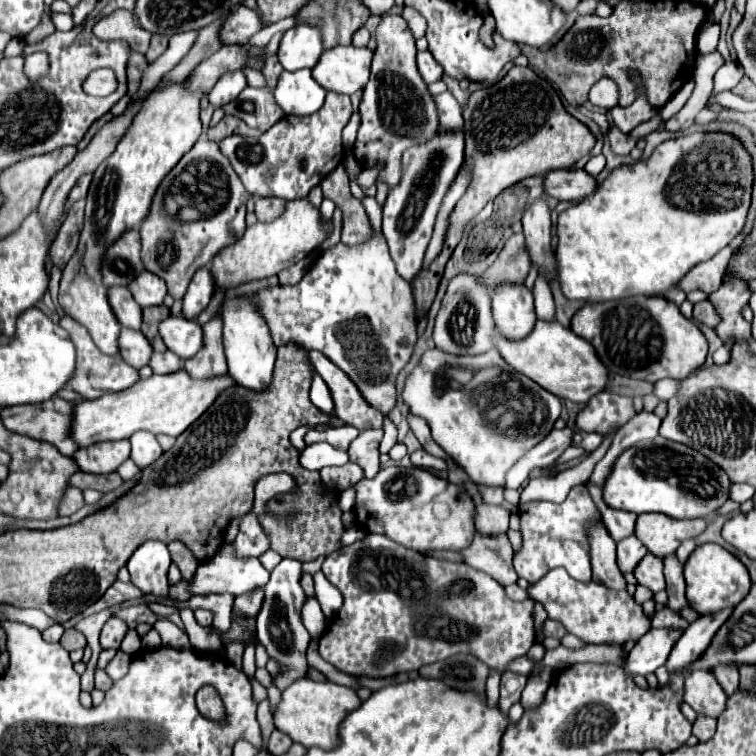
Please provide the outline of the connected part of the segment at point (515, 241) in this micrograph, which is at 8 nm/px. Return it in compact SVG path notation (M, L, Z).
M513 234L507 238L503 250L499 252L499 258L495 264L483 274L485 282L493 288L497 282L523 282L531 266L531 258L525 246L523 234Z

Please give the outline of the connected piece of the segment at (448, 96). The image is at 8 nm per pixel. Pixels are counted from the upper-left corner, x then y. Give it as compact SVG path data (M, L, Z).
M445 90L443 94L437 94L435 104L437 104L437 114L439 114L439 120L441 120L441 128L456 130L463 127L462 107L459 106L459 102L455 100L455 96L449 90Z

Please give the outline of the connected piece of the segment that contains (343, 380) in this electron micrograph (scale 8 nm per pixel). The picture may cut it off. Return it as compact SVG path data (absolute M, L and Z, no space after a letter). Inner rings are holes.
M311 350L309 358L331 390L337 418L341 418L345 424L351 424L359 430L383 426L383 414L379 410L373 410L373 406L369 406L365 398L361 398L357 386L353 384L351 378L345 376L341 368L337 368L333 362L329 362L329 358L325 358L325 354L317 350Z

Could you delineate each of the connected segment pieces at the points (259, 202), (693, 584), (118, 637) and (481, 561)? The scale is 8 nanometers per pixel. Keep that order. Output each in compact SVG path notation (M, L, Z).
M253 196L253 202L255 202L257 220L261 220L261 222L269 222L271 218L277 218L277 214L281 214L283 206L285 206L285 200L281 200L281 198L257 198L257 196Z
M703 544L693 550L685 562L685 582L689 606L699 614L715 614L725 608L735 608L751 588L751 578L745 564L719 544Z
M111 616L101 630L101 648L115 648L117 650L123 642L127 630L129 628L127 628L125 620L121 620L117 616Z
M475 532L473 542L459 554L465 564L489 574L503 586L517 582L517 572L513 570L513 550L507 534L489 536Z

